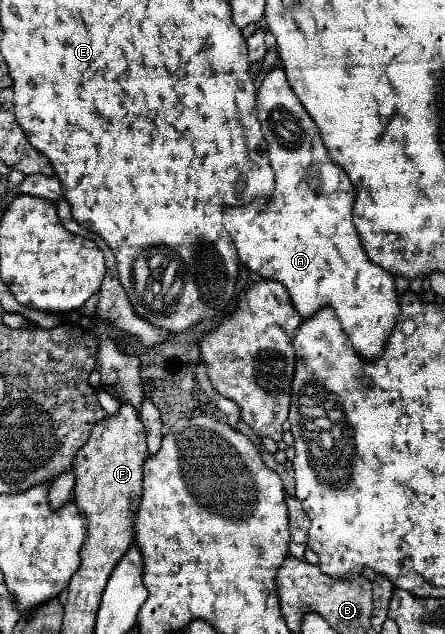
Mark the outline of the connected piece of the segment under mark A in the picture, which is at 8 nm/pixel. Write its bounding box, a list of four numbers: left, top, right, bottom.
[225,68,401,360]

